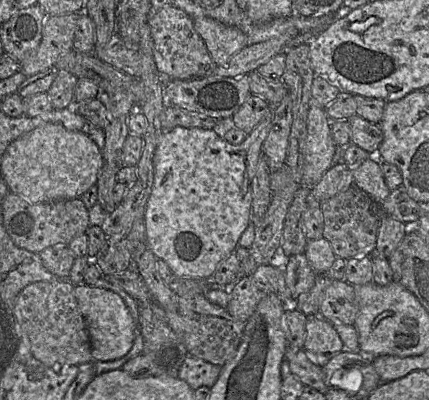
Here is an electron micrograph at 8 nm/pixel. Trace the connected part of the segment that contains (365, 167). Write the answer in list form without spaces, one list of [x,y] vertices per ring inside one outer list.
[[[371,159],[363,161],[355,171],[353,185],[364,191],[380,206],[391,192],[384,181],[380,162]]]

